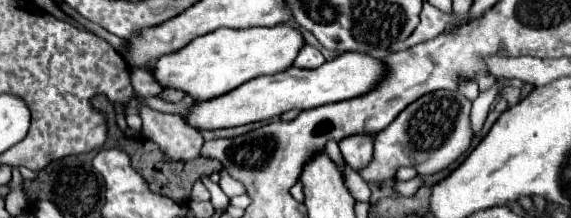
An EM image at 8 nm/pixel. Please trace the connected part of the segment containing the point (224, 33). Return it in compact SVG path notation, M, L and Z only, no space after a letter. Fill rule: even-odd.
M284 23L274 27L216 29L194 39L184 49L160 57L152 69L152 75L162 87L170 85L186 91L196 101L208 101L240 87L254 77L286 71L288 67L292 67L298 51L304 45L306 41L300 29Z

